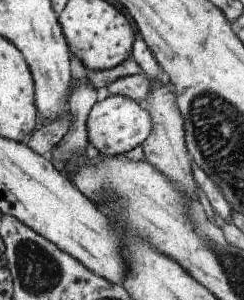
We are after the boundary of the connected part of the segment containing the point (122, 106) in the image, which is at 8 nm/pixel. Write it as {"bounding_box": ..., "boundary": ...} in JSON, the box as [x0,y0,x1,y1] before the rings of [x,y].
{"bounding_box":[87,94,154,156],"boundary":[[[111,94],[106,99],[96,101],[90,109],[87,121],[88,140],[103,156],[118,156],[129,153],[150,137],[154,123],[150,112],[139,102],[119,94]]]}

